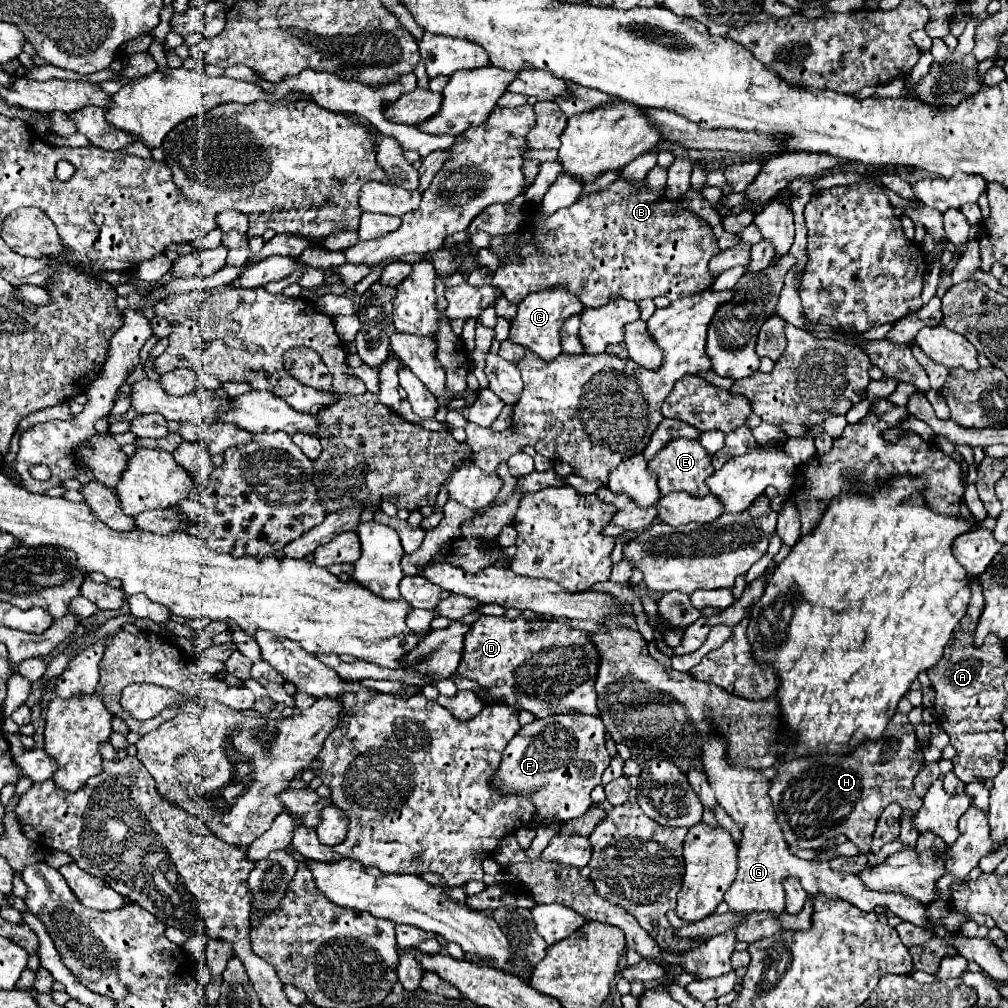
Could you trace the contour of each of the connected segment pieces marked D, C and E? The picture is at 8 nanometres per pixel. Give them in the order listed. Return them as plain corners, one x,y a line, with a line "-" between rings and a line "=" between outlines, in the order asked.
482,616
472,624
472,630
466,634
464,658
458,666
464,678
478,682
496,698
504,698
506,704
516,710
528,710
536,718
546,718
552,714
580,712
598,716
596,706
596,674
598,674
600,654
588,632
574,630
562,622
528,622
526,618
504,618
504,616
=
546,288
540,292
532,292
518,306
518,316
516,320
512,320
512,326
510,326
510,340
536,352
544,360
554,360
562,352
562,346
560,346
562,324
566,322
566,318
574,314
582,314
582,310
584,310
584,304
564,288
552,288
552,290
=
676,438
668,446
664,446
650,462
648,468
656,472
658,476
658,490
662,496
668,492
688,492
692,496
706,496
710,490
704,484
704,480
714,472
712,468
712,456
702,448
698,440
686,440
686,438

